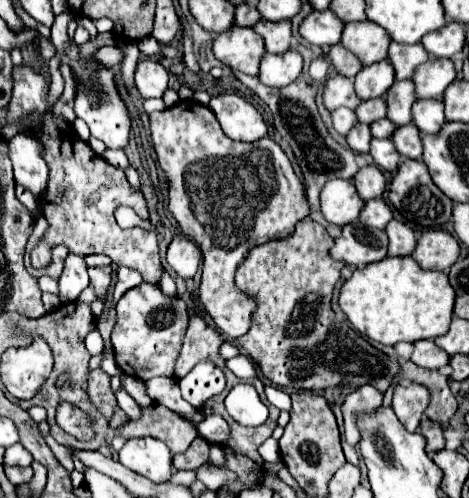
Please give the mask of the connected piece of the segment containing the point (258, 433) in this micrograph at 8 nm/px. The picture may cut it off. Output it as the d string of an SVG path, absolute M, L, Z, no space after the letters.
M226 370L226 390L222 392L222 394L218 394L218 396L214 396L212 400L208 400L208 404L204 406L204 410L206 410L206 414L212 414L212 412L216 412L216 414L220 414L228 424L230 424L230 428L232 428L232 438L230 438L230 442L228 444L224 444L222 448L224 448L224 452L226 452L226 468L230 468L230 470L234 470L240 478L242 478L242 482L256 482L256 474L252 472L252 470L260 470L262 468L262 458L260 458L260 454L258 454L258 446L266 440L266 438L270 438L272 436L272 432L274 432L274 428L276 428L276 422L278 422L278 414L280 414L280 410L276 408L276 406L272 406L268 400L266 400L266 394L264 394L264 384L258 380L258 378L252 378L250 380L250 384L258 390L258 394L260 394L260 400L268 406L268 410L270 410L270 414L268 414L268 420L266 420L266 424L260 424L260 426L242 426L242 424L238 424L228 412L226 412L226 408L224 408L224 398L226 398L226 394L228 394L228 390L236 384L236 382L242 382L242 380L238 380L230 370Z

